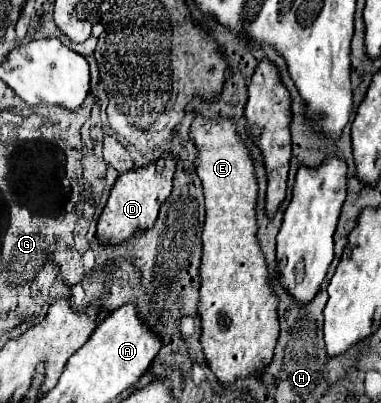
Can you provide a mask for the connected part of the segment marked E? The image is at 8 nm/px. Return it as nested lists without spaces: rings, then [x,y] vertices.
[[[193,119],[191,139],[199,149],[195,161],[205,189],[205,229],[199,267],[199,305],[201,349],[209,369],[221,385],[235,385],[239,379],[261,379],[273,359],[279,337],[277,297],[269,287],[269,273],[261,255],[255,231],[257,181],[251,153],[243,145],[231,119]]]

